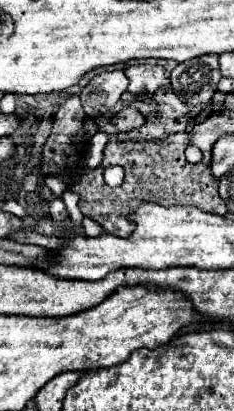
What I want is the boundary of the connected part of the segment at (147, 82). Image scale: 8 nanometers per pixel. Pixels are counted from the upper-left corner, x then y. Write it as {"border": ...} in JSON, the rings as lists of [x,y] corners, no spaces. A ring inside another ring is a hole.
{"border":[[[139,64],[139,66],[129,66],[125,68],[125,74],[129,78],[129,92],[137,94],[141,88],[149,88],[147,100],[153,100],[153,92],[159,86],[167,86],[169,78],[165,76],[165,70],[161,66],[149,66],[149,64]]]}

